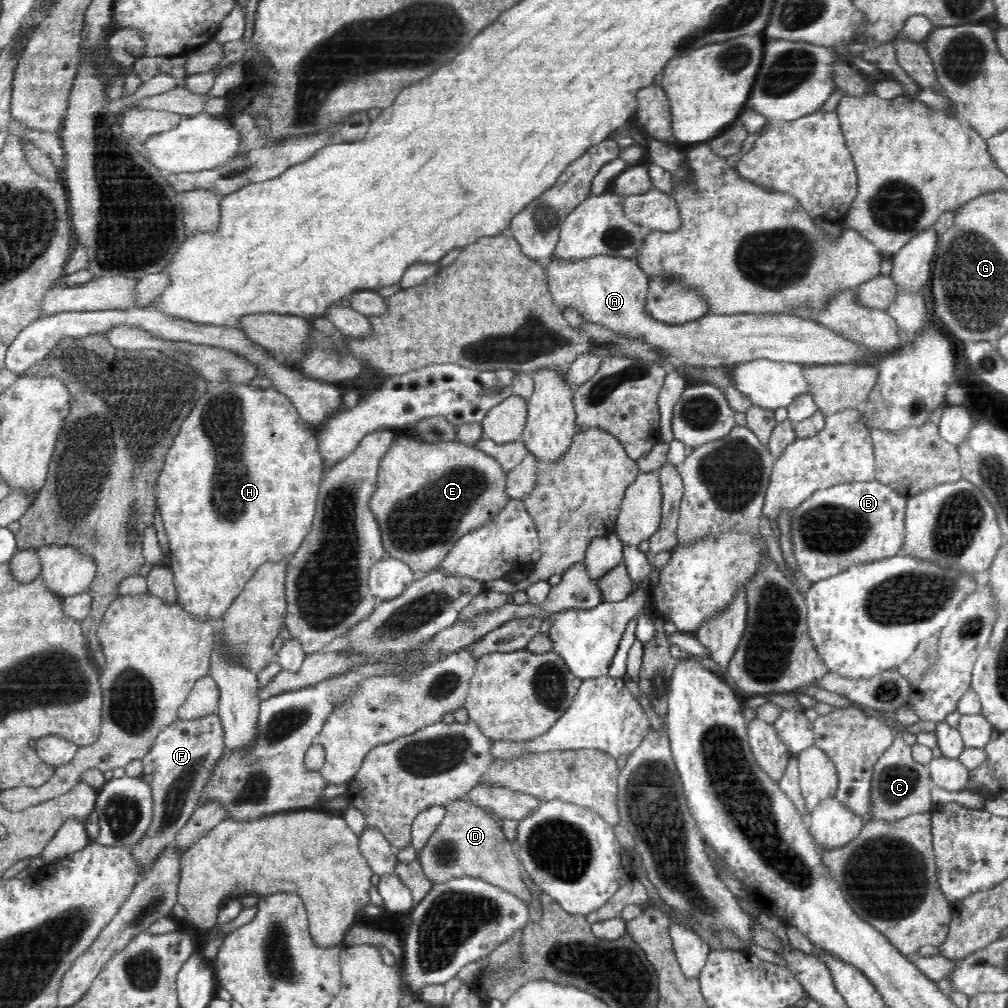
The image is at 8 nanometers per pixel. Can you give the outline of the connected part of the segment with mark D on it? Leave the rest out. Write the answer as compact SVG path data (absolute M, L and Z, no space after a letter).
M456 799L447 803L446 816L435 828L423 848L417 851L416 860L421 864L425 875L433 883L446 882L456 877L481 877L486 882L499 886L506 892L518 897L521 901L524 901L526 906L530 905L530 893L520 875L523 870L514 843L504 836L498 822L494 821L487 811L483 811L468 801Z

